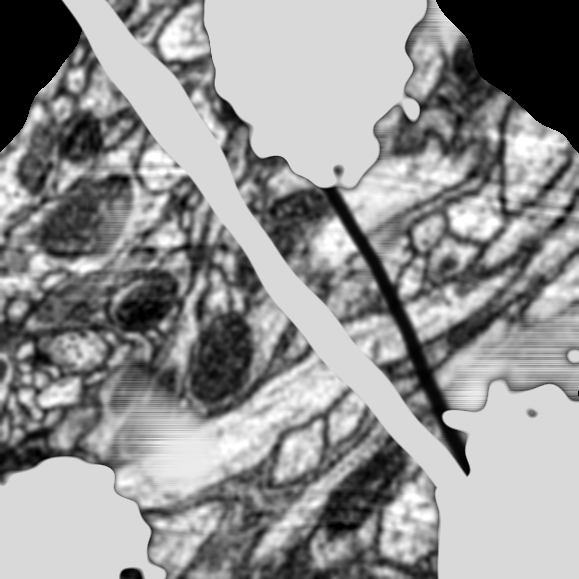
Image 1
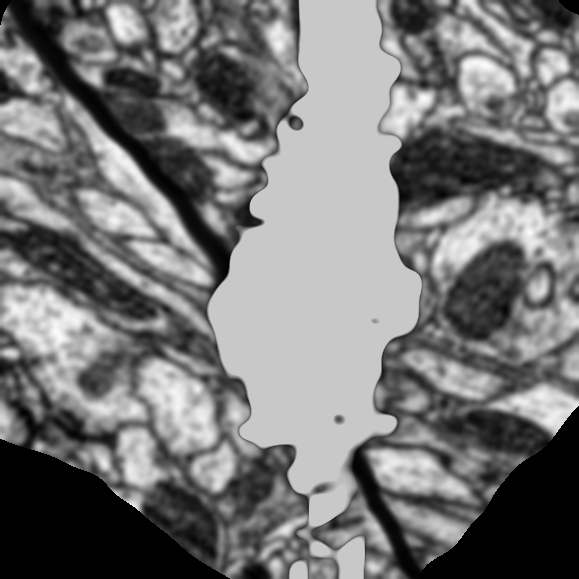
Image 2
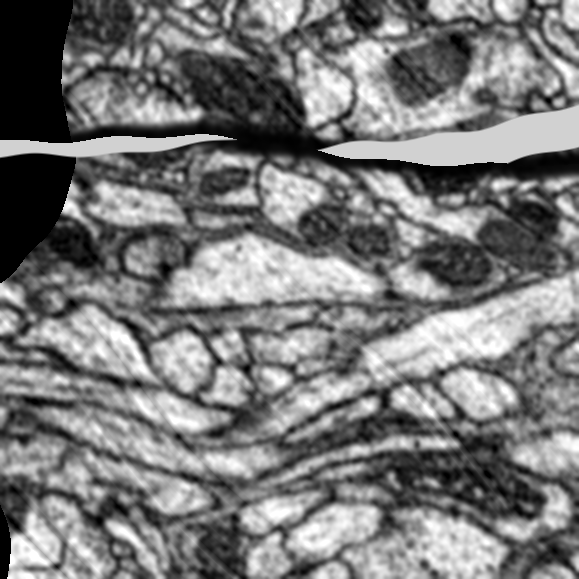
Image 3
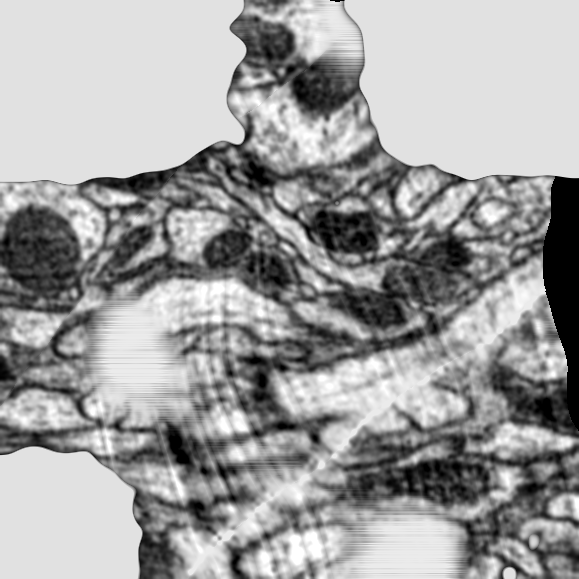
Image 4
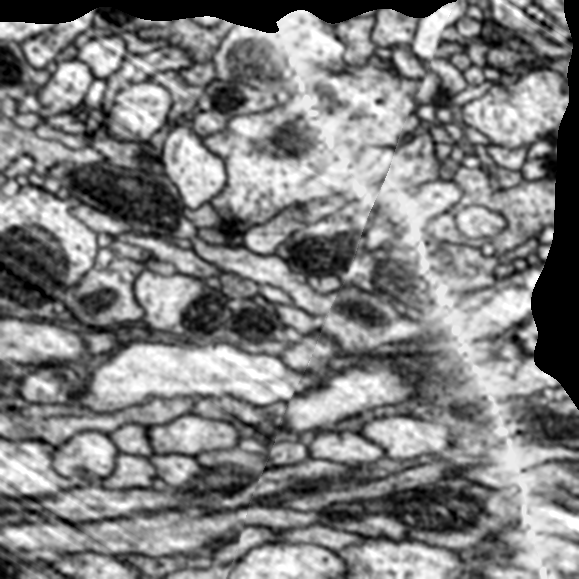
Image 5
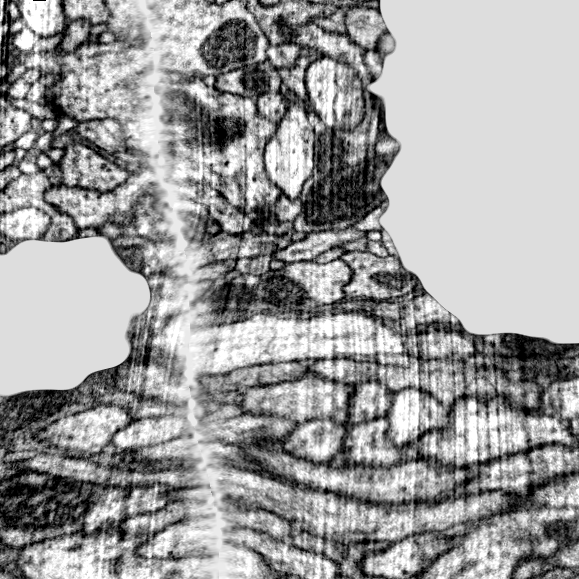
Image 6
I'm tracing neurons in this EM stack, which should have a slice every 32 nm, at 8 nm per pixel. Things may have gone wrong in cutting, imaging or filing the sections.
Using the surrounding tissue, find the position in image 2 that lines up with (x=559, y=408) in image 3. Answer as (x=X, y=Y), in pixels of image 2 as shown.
(x=31, y=169)

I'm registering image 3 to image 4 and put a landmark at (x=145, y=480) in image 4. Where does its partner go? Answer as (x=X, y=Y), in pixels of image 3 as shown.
(x=227, y=463)

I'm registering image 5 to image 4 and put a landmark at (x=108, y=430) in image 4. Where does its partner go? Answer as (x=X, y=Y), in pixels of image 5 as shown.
(x=85, y=490)

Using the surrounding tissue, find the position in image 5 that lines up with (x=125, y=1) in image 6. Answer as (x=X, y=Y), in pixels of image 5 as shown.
(x=356, y=25)

